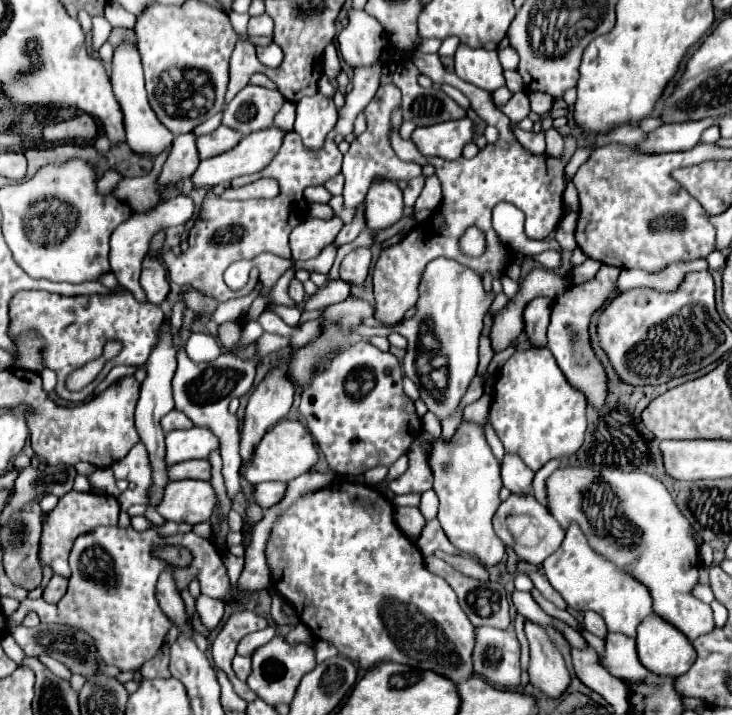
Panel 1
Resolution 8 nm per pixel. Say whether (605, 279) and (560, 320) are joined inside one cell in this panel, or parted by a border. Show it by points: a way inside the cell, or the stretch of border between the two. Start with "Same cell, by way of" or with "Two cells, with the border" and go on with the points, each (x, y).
Same cell, by way of (601, 291), (567, 313)

